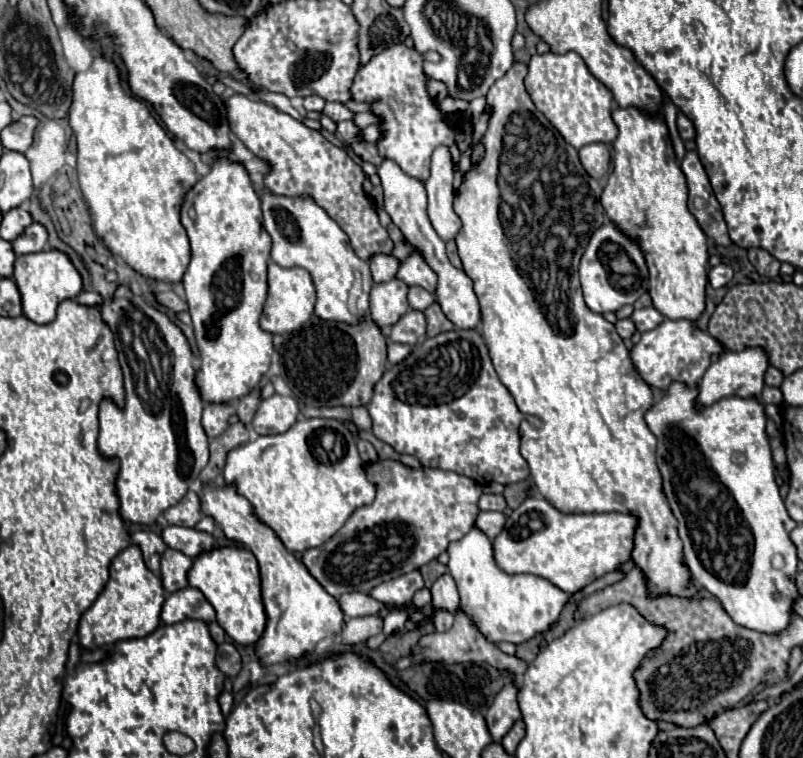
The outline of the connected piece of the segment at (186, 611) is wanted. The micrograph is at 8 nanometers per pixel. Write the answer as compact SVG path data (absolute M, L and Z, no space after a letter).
M183 588L169 594L161 608L163 624L177 624L181 620L203 620L205 624L215 622L215 610L205 600L205 596L197 588Z

